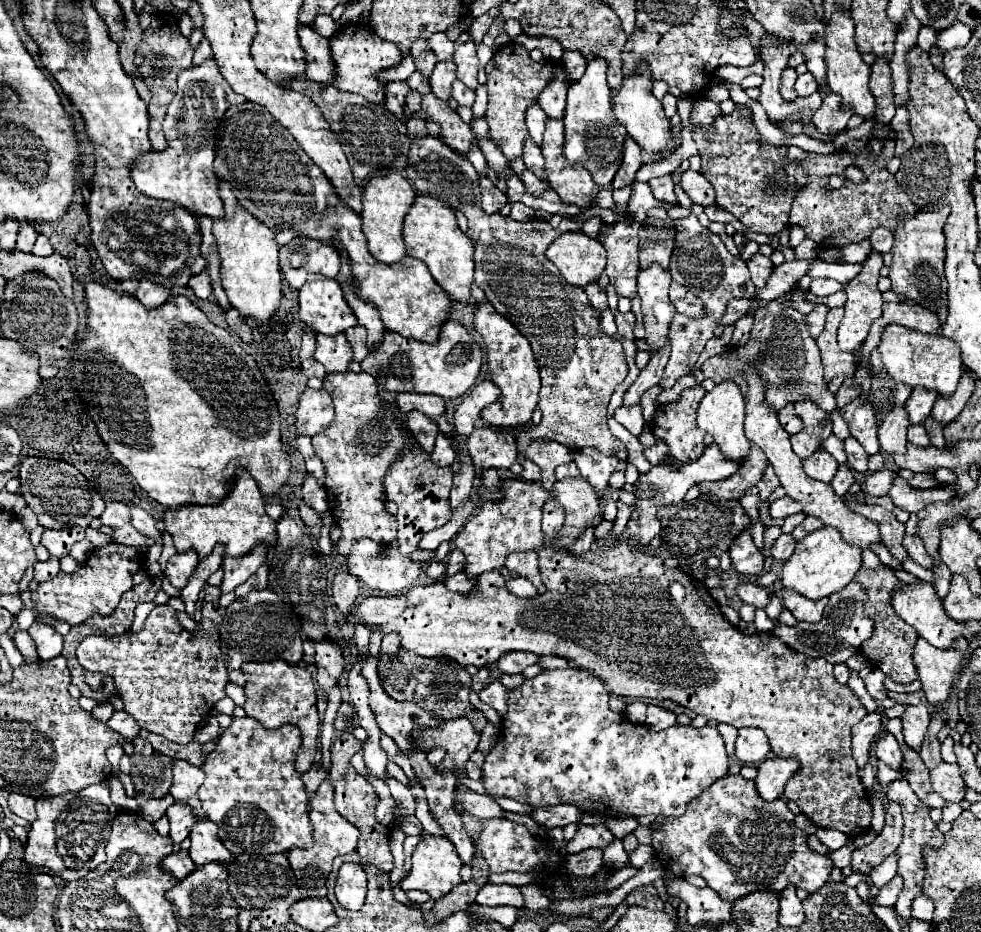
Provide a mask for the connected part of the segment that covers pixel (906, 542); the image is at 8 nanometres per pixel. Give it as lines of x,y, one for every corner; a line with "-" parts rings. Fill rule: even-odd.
917,535
905,537
905,539
903,539
903,547
907,549
907,553
909,553
909,557
911,557
913,561
917,561
917,563
919,563
921,567
925,567
925,569
931,569
933,559
927,555
927,551
925,551
925,547
923,547
923,541
921,541

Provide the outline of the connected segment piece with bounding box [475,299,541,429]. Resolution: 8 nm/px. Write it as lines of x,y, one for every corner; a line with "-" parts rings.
485,299
475,311
475,329
481,333
487,345
487,365
491,371
493,383
501,389
501,397
481,411
481,419
491,427
519,427
531,421
531,413
537,407
539,393
539,367
533,357
529,341
519,333
515,325
511,325
503,315
495,311
495,307

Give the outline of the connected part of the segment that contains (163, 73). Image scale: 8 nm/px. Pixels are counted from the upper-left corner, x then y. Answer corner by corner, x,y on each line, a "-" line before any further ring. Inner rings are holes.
171,13
153,15
151,27
147,31
143,31
143,39
137,45
135,65
139,67
139,73
141,73
143,81
145,81
145,85
153,93
153,97
151,97
151,101
147,105
147,111
149,111
149,141
151,141
151,147
155,151
163,151
163,147
167,147
167,141
165,141
163,131
161,131
163,115
165,115
167,105
171,103
171,99
175,95
177,77
179,77
181,71
191,67
191,59
193,59
193,49
189,45
189,39
185,39
181,35
177,19

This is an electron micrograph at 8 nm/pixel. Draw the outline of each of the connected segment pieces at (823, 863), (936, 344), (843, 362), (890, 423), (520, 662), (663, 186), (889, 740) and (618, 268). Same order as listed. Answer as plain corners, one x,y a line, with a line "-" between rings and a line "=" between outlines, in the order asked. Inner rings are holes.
725,775
707,787
703,795
695,797
687,805
687,813
683,817
665,819
661,829
653,831
653,849
665,869
671,869
675,875
701,875
721,899
731,903
753,891
767,889
779,893
789,883
813,893
829,881
833,861
829,855
819,855
809,849
807,835
795,827
793,819
795,815
783,801
761,799
751,779
743,779
741,775
=
887,325
881,333
879,343
881,359
889,371
889,375
897,383
905,383
909,387
927,387
935,389
939,395
951,395
955,391
957,381
961,377
961,351
959,345
943,335
931,335
931,333
919,333
913,329
907,329
903,325
=
843,307
831,309
825,319
825,329
817,339
817,347
821,353
827,381
831,381
835,375
851,377
855,373
853,355
845,355
837,345
837,327
839,327
841,319
843,319
=
893,407
879,427
879,443
887,453
903,453
907,445
907,411
905,407
=
511,651
511,653
505,653
499,657
497,665
503,673
507,675
515,675
515,673
521,673
525,667
537,663
537,655
535,653
525,653
525,651
=
663,175
663,177
659,177
659,179
651,179
649,185
651,185
651,189
653,189
655,199
677,205
677,195
675,195
675,191
673,191
675,185
673,185
671,175
=
883,733
883,735
877,739
877,743
875,743
875,755
877,755
877,759
881,759
883,763
887,763
889,767
901,769
903,753
901,753
901,749
899,749
897,739
895,739
891,733
=
602,223
597,239
607,249
607,275
611,285
615,285
619,297
629,297
633,302
631,311
637,319
635,323
635,339
645,337
643,329
643,315
641,301
637,293
637,241
639,241
639,225
614,223
607,225
-
607,227
611,233
605,233

